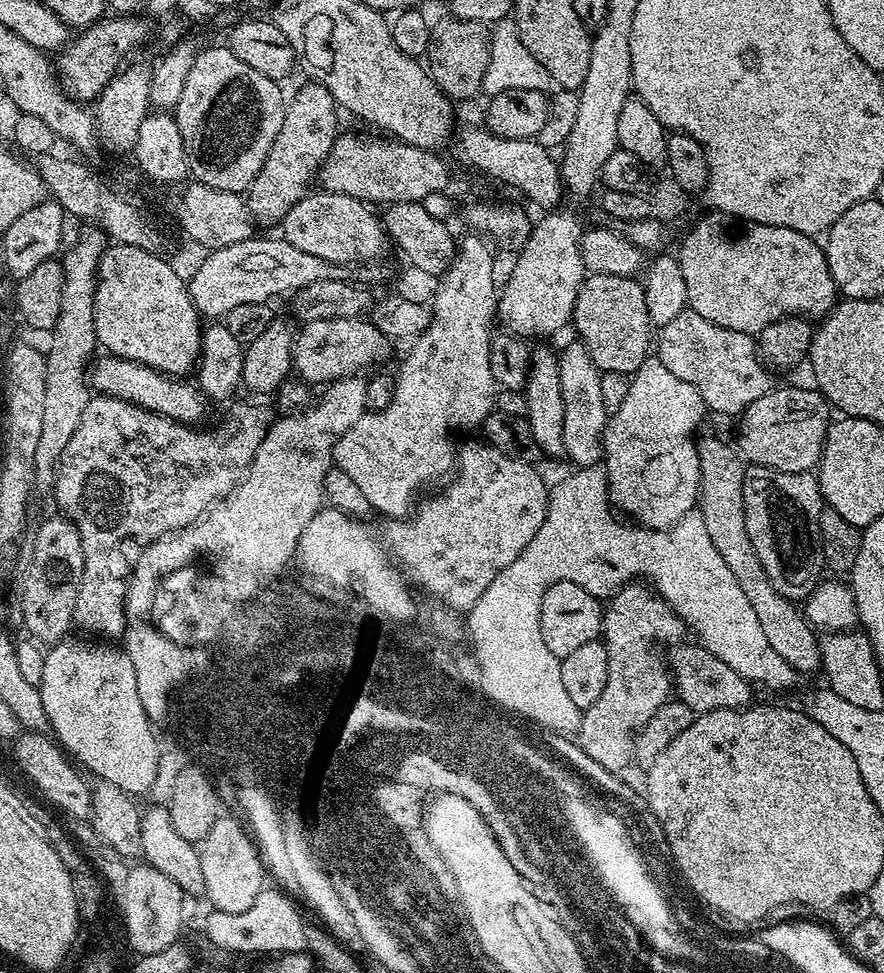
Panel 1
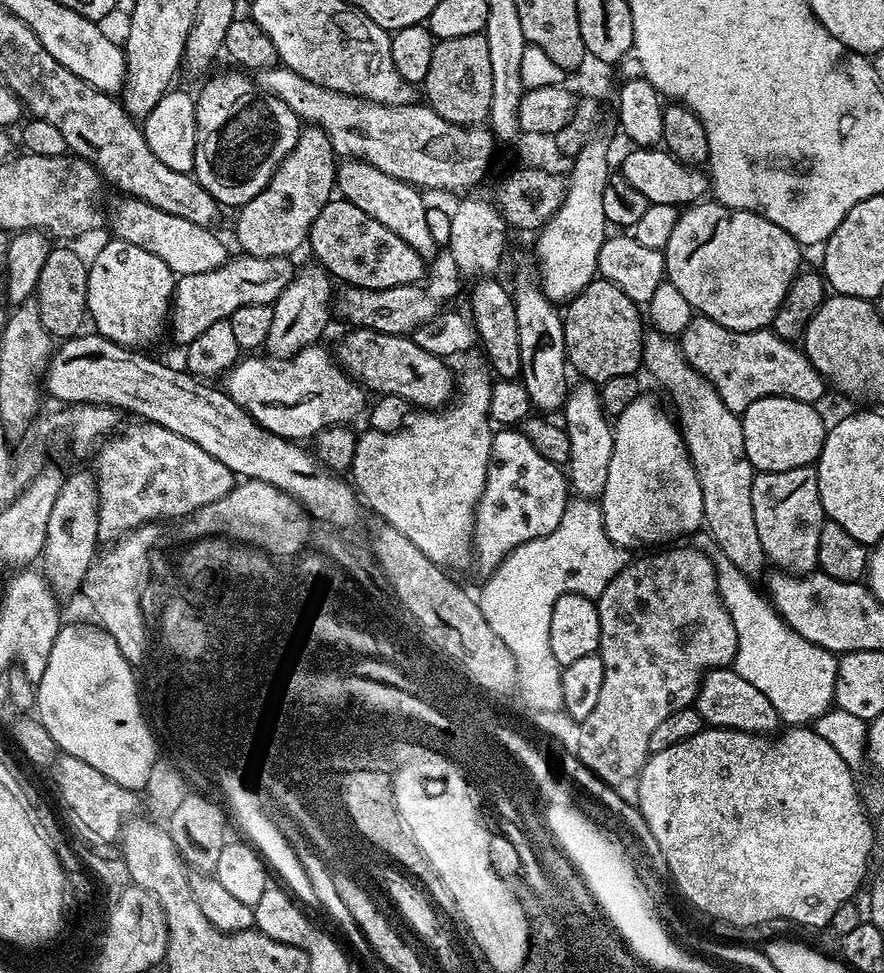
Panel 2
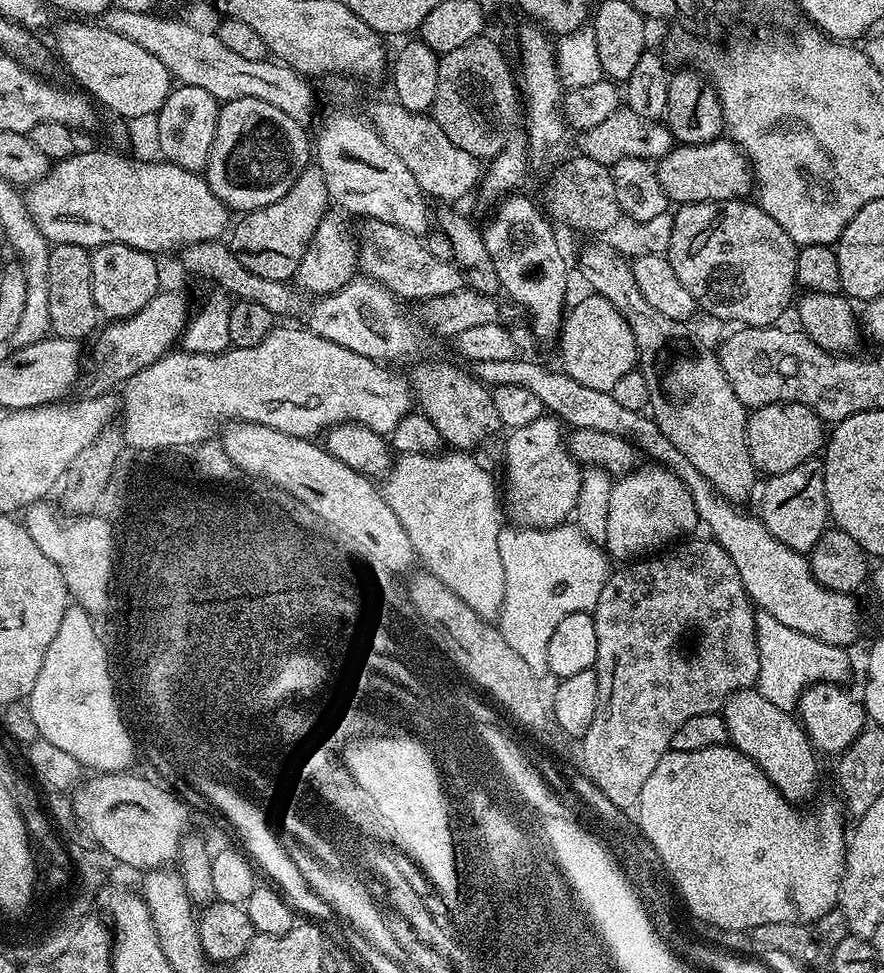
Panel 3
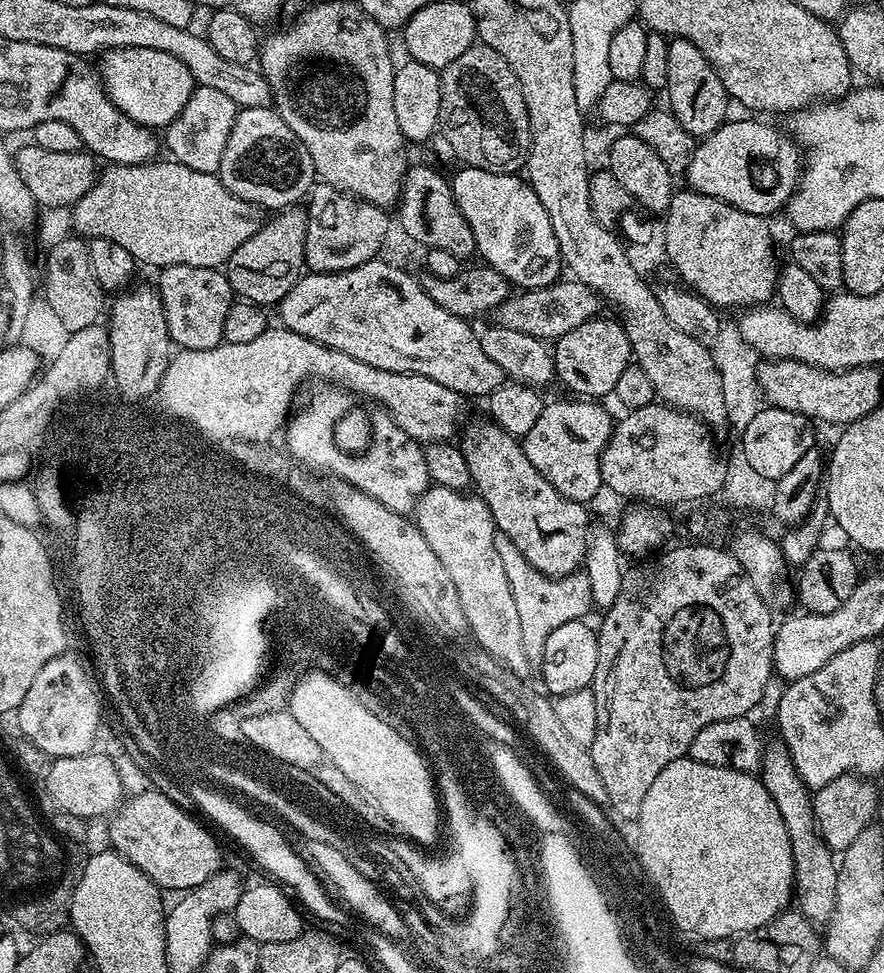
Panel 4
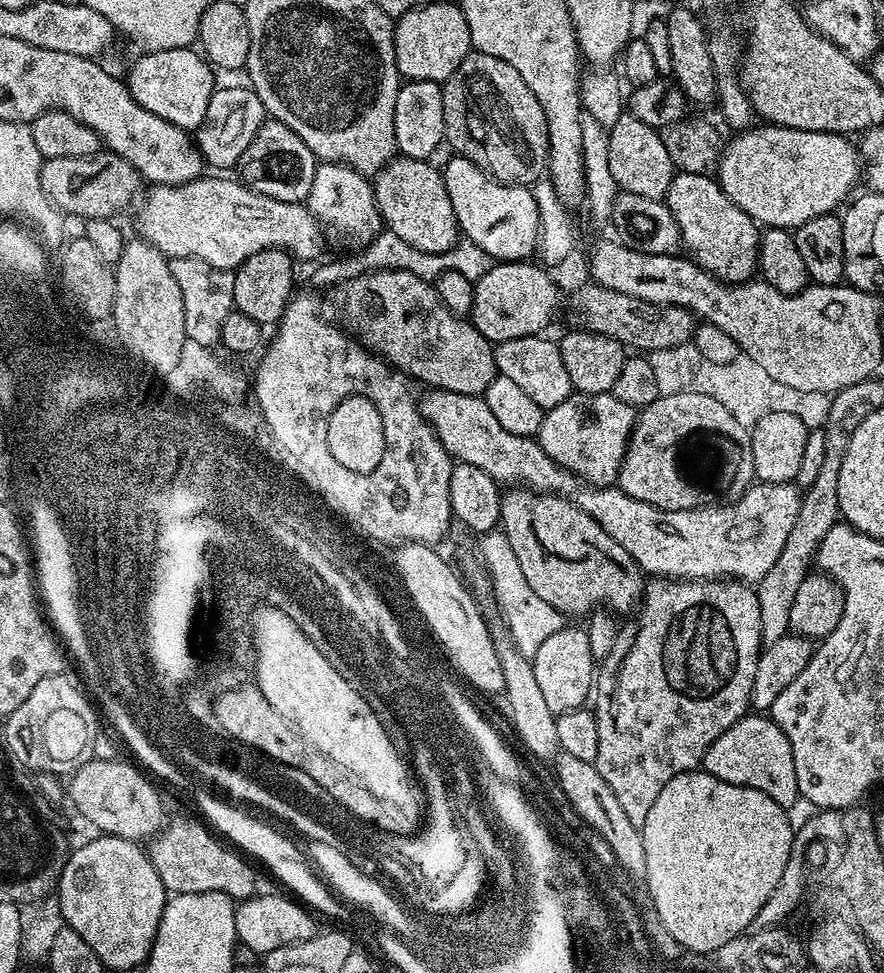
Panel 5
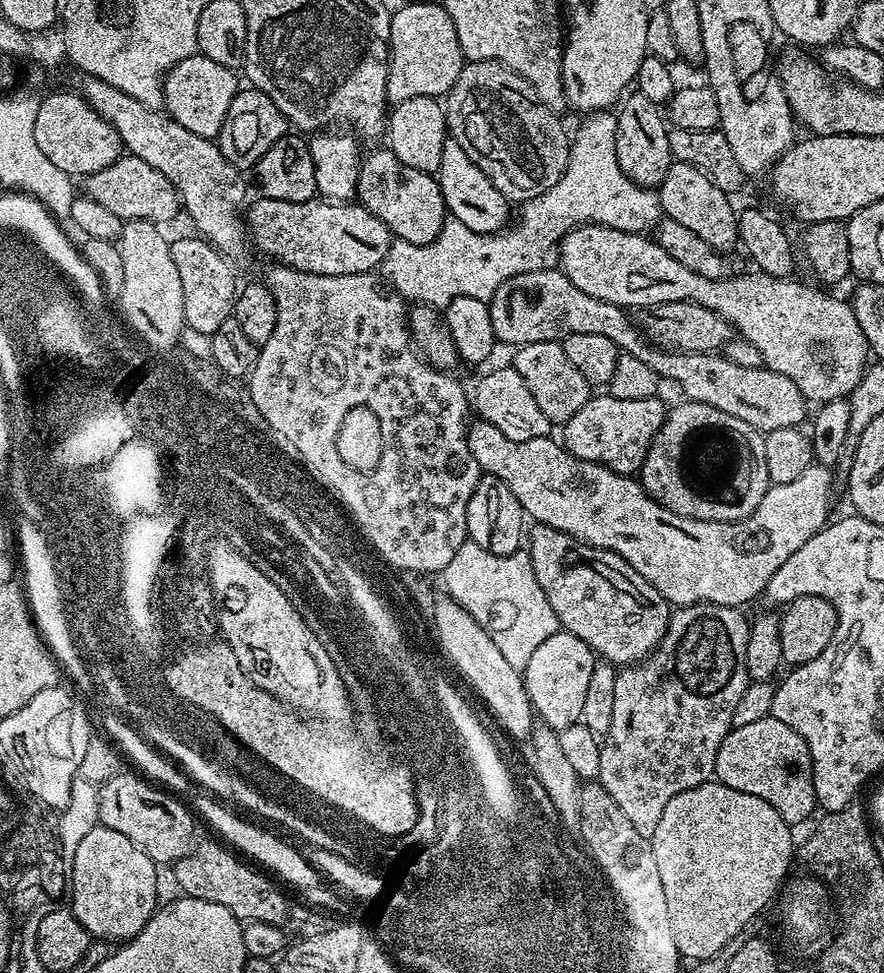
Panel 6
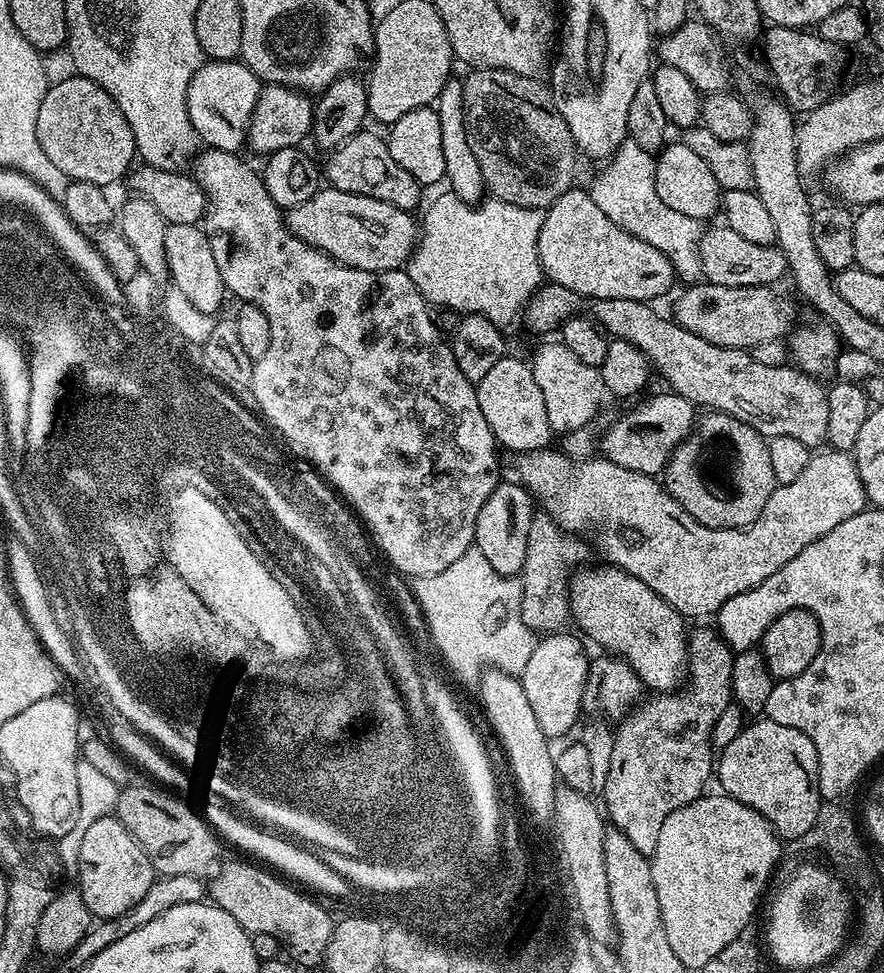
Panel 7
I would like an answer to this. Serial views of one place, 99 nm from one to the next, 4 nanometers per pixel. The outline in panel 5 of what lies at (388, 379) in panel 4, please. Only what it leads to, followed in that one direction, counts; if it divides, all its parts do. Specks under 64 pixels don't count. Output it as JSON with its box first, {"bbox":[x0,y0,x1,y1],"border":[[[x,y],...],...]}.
{"bbox":[418,388,578,498],"border":[[[441,388],[425,392],[428,393],[418,400],[420,413],[436,432],[444,449],[452,455],[453,461],[478,466],[478,470],[486,470],[490,478],[504,486],[519,486],[530,492],[565,498],[573,495],[571,492],[578,487],[575,474],[558,466],[558,462],[554,462],[554,458],[542,450],[539,439],[510,434],[510,430],[505,430],[498,418],[494,418],[490,406],[486,406],[483,396],[454,394]]]}

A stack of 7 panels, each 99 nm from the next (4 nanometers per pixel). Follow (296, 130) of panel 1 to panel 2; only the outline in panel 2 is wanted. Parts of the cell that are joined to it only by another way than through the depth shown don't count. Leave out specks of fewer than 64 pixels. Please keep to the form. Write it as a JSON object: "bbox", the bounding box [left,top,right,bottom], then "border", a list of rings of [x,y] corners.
{"bbox":[236,126,338,257],"border":[[[315,126],[301,127],[300,137],[290,154],[278,166],[270,182],[250,202],[239,205],[236,216],[236,240],[246,256],[291,257],[305,247],[308,231],[322,206],[333,199],[338,157],[327,134]]]}

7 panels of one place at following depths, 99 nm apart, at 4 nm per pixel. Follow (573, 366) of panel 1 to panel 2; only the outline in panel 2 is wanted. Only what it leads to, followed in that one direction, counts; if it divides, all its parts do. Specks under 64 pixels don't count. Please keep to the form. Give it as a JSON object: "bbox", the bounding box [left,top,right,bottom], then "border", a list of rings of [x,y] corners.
{"bbox":[562,381,613,499],"border":[[[579,381],[569,389],[562,409],[562,424],[570,439],[570,454],[566,474],[571,489],[583,499],[601,497],[606,486],[608,467],[613,450],[613,425],[601,406],[599,387],[592,381]]]}

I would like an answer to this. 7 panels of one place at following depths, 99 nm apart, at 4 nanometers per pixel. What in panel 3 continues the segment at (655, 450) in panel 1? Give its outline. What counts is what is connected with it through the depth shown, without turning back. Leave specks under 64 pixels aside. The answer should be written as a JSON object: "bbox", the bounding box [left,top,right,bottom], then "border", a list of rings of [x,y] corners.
{"bbox":[604,466,699,562],"border":[[[663,466],[654,468],[637,467],[625,476],[619,477],[610,494],[608,523],[606,525],[607,538],[604,543],[605,551],[618,562],[630,562],[635,556],[644,556],[659,551],[662,544],[671,545],[680,536],[687,537],[695,527],[699,527],[699,516],[694,507],[690,492],[678,477]]]}

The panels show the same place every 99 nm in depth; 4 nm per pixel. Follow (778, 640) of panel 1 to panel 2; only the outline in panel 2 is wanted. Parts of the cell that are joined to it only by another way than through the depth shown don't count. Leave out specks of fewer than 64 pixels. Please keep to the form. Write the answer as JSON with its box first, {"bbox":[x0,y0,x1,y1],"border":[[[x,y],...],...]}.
{"bbox":[644,330,766,578],"border":[[[655,330],[644,337],[644,363],[652,380],[672,399],[676,407],[675,419],[689,458],[697,472],[702,488],[704,507],[703,527],[712,535],[715,547],[742,575],[756,578],[766,565],[762,542],[758,538],[758,526],[754,526],[752,505],[752,478],[754,469],[750,458],[746,458],[746,442],[742,438],[742,422],[737,413],[730,411],[718,390],[690,362],[686,362],[684,351],[671,336]]]}

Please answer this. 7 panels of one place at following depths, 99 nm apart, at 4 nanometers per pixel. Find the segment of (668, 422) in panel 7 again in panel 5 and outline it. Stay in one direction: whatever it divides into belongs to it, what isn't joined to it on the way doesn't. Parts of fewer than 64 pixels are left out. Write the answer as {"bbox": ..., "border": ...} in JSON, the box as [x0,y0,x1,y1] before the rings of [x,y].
{"bbox":[538,392,637,488],"border":[[[611,392],[593,396],[573,394],[566,402],[545,411],[538,439],[542,450],[546,450],[558,466],[573,472],[577,481],[593,488],[606,488],[617,483],[637,415],[637,409],[618,402]]]}

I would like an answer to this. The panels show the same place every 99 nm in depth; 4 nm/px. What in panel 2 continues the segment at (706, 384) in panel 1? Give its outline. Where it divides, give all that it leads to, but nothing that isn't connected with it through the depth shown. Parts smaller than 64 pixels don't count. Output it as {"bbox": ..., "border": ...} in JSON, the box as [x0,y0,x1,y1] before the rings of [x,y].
{"bbox":[678,315,826,414],"border":[[[697,315],[679,335],[678,343],[686,362],[716,387],[722,402],[734,413],[742,414],[750,402],[767,396],[785,396],[807,404],[816,404],[824,396],[826,381],[814,370],[806,353],[768,328],[757,332],[726,330],[726,326]]]}

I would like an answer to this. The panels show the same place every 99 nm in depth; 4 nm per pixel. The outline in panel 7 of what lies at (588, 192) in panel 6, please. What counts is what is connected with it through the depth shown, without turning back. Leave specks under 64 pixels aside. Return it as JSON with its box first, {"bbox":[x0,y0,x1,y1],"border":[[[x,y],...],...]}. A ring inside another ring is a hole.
{"bbox":[406,138,706,330],"border":[[[629,138],[601,168],[604,169],[593,178],[590,185],[598,210],[602,210],[602,214],[606,214],[610,222],[614,222],[634,238],[642,238],[642,242],[650,242],[654,250],[662,250],[681,281],[695,281],[701,275],[698,245],[706,228],[701,221],[678,210],[670,210],[670,206],[666,206],[666,202],[658,198],[653,153],[647,152]],[[444,190],[444,193],[441,194],[440,197],[437,198],[436,201],[433,202],[432,205],[428,208],[428,213],[425,214],[424,220],[422,216],[422,235],[419,237],[418,240],[418,247],[415,252],[413,252],[412,257],[408,259],[406,265],[406,271],[409,278],[414,282],[414,286],[416,289],[421,292],[424,296],[424,299],[428,301],[429,305],[436,306],[436,304],[441,304],[442,307],[448,308],[444,310],[451,310],[453,313],[456,314],[471,314],[474,316],[481,316],[482,318],[486,318],[490,322],[494,322],[494,326],[501,330],[507,329],[507,324],[511,322],[512,319],[519,317],[521,315],[522,309],[527,305],[528,300],[530,297],[534,295],[536,289],[541,287],[542,281],[545,279],[544,275],[544,267],[540,265],[540,255],[538,254],[538,234],[542,230],[542,222],[544,221],[544,212],[541,211],[539,208],[523,208],[522,206],[514,206],[510,202],[502,202],[501,200],[497,200],[495,198],[485,198],[480,201],[479,204],[473,206],[471,204],[467,204],[462,198],[458,198],[451,192],[451,190]]]}

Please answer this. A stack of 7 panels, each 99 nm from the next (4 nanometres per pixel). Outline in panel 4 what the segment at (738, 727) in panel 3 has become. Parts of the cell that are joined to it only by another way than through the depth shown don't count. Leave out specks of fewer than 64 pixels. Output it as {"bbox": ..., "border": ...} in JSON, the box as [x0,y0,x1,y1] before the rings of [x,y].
{"bbox":[758,742,838,924],"border":[[[783,742],[775,743],[765,743],[764,762],[758,775],[764,781],[770,798],[774,798],[774,806],[778,806],[778,814],[782,814],[782,820],[786,824],[792,857],[795,859],[794,886],[798,891],[799,909],[811,922],[826,924],[831,921],[836,909],[838,864],[833,851],[818,832],[811,791],[796,772],[786,745]]]}

